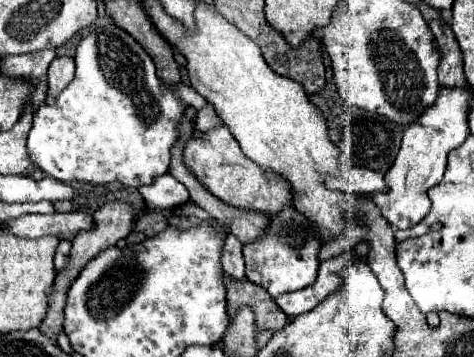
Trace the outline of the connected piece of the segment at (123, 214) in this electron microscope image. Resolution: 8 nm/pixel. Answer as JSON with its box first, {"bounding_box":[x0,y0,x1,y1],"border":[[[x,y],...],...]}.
{"bounding_box":[44,199,136,341],"border":[[[114,199],[106,205],[102,205],[96,213],[94,213],[94,221],[96,221],[96,227],[88,233],[78,233],[76,239],[72,241],[72,253],[70,253],[70,259],[68,259],[68,265],[64,271],[60,271],[56,275],[56,281],[54,281],[54,287],[52,287],[52,293],[50,293],[50,305],[48,305],[48,315],[44,319],[44,323],[48,325],[48,335],[52,341],[56,341],[56,333],[62,329],[62,321],[64,321],[64,303],[66,303],[66,291],[70,289],[70,283],[78,277],[78,273],[82,271],[82,267],[94,257],[98,255],[100,251],[116,245],[118,239],[124,239],[130,235],[130,231],[134,229],[136,225],[136,219],[134,219],[134,207],[128,203],[128,201],[122,201],[122,199]]]}

